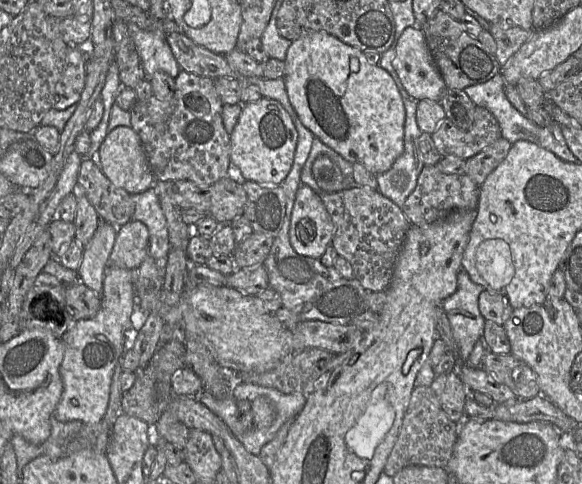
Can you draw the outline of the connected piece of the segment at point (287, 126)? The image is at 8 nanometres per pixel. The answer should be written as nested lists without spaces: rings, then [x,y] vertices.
[[[262,97],[257,101],[243,104],[238,122],[232,133],[230,133],[230,141],[231,162],[240,170],[241,176],[245,181],[281,185],[292,168],[298,141],[298,132],[290,115],[280,102]]]

